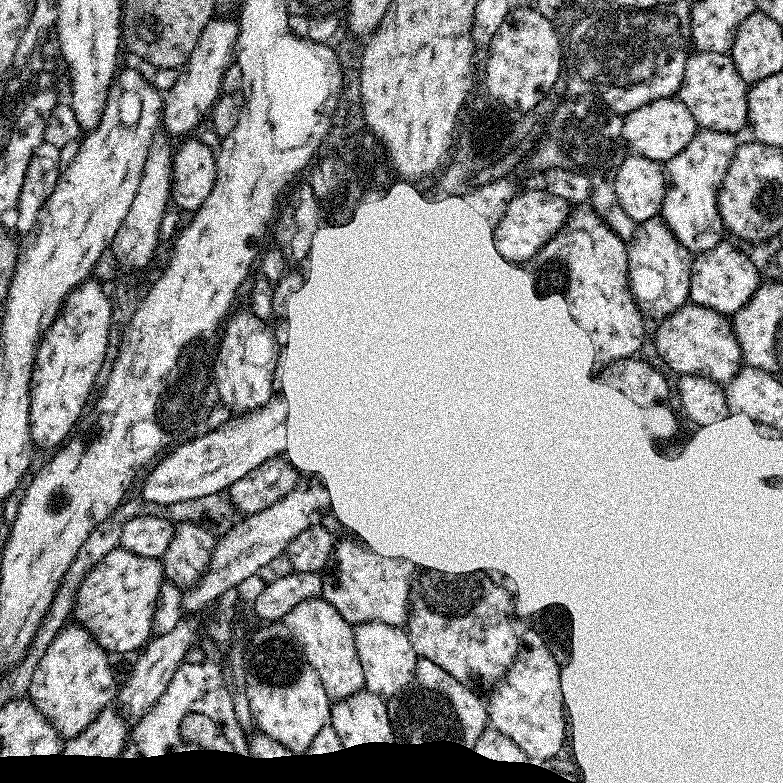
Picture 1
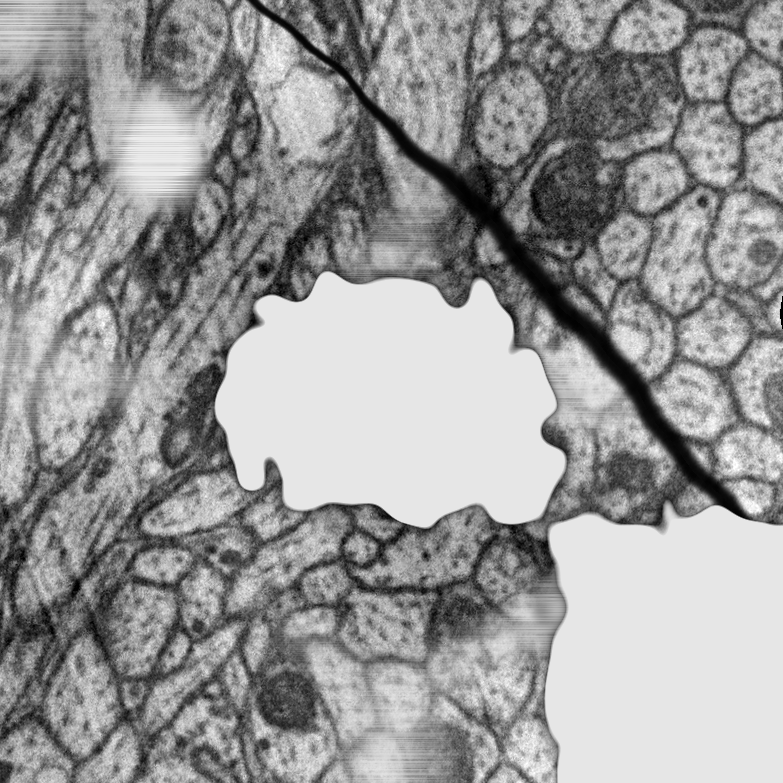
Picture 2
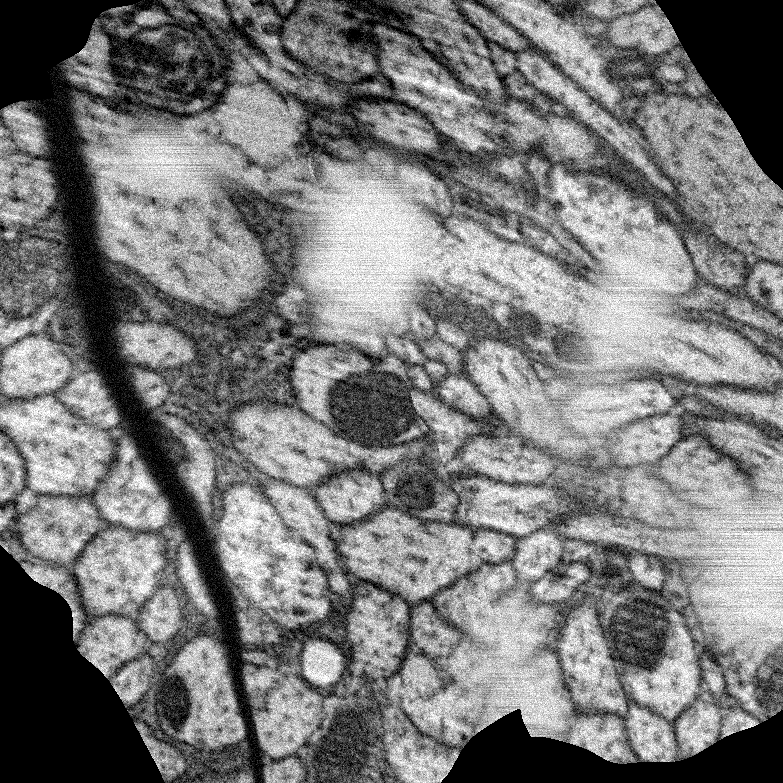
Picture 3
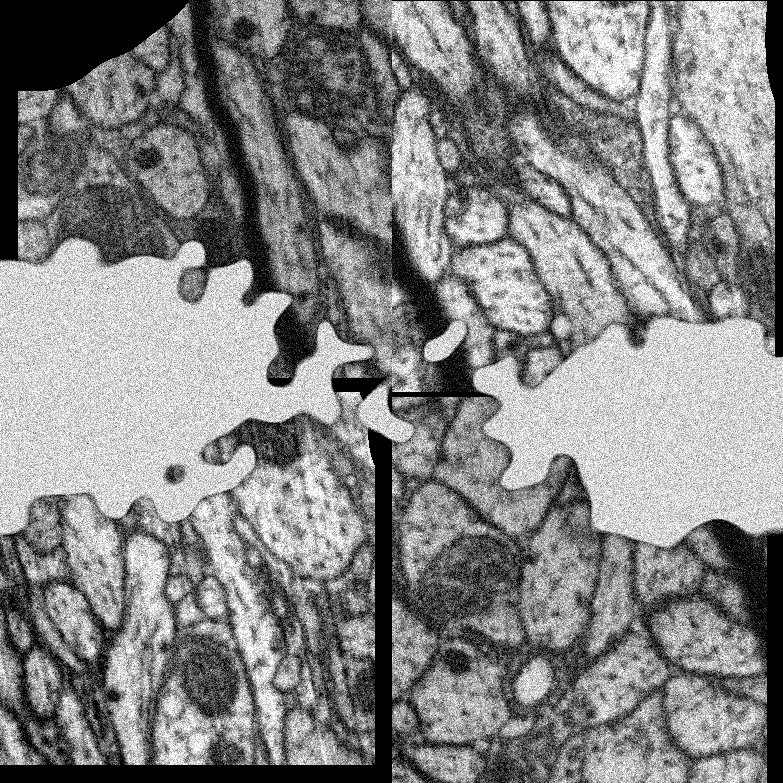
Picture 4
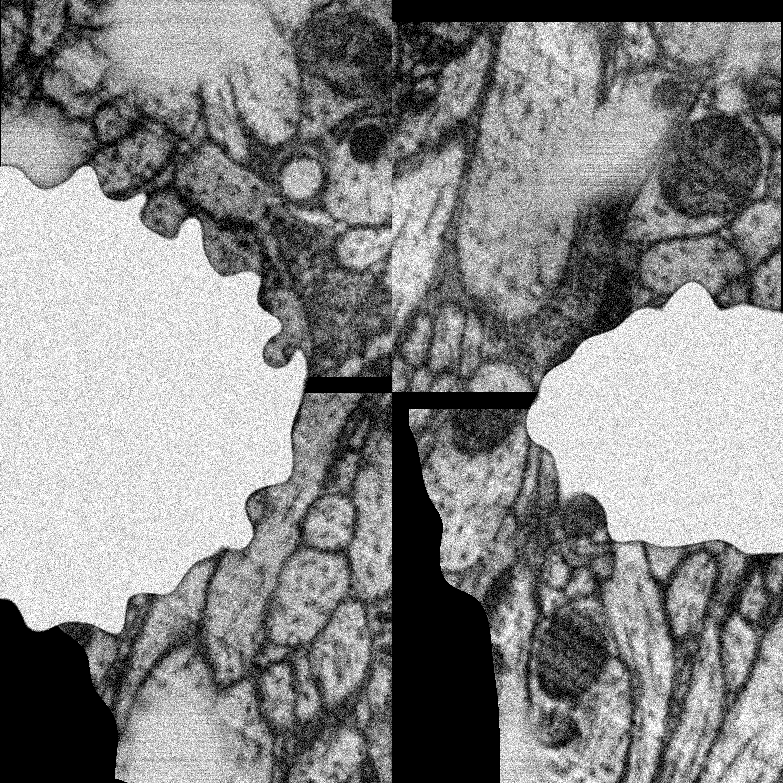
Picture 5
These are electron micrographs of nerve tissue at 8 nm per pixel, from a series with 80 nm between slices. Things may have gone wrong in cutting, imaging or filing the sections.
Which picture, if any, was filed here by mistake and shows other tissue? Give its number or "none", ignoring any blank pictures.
none

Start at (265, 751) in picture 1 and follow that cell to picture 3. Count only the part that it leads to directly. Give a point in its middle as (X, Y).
(696, 731)

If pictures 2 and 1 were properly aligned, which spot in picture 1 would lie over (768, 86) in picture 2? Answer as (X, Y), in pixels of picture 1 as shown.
(773, 41)

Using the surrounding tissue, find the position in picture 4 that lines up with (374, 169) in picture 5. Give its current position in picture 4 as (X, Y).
(451, 692)

